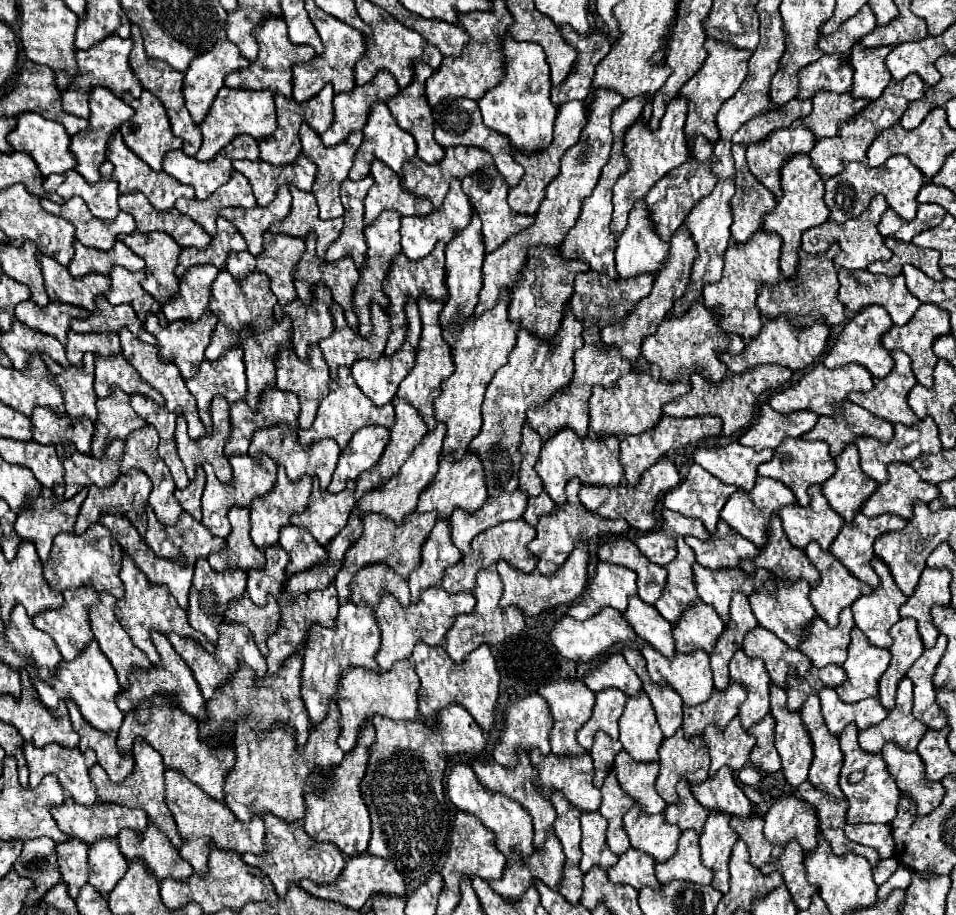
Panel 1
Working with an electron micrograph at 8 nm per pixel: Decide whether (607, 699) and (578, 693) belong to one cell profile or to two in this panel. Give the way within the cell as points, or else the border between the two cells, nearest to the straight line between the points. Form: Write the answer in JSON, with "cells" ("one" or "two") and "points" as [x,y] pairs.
{"cells":"two","points":[[587,751],[580,746],[577,733],[590,719],[596,703],[597,693]]}

